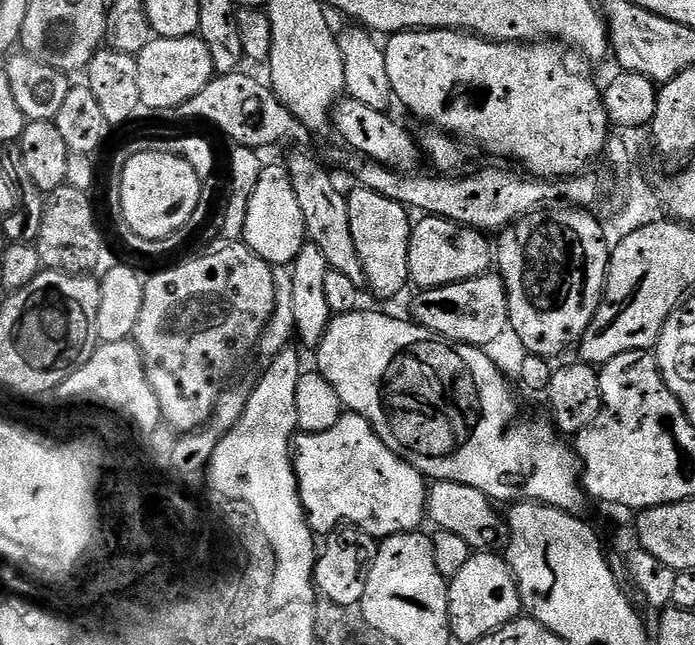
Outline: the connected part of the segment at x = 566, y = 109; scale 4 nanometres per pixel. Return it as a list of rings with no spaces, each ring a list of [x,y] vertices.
[[[422,28],[410,32],[393,32],[387,37],[388,44],[383,45],[386,54],[386,74],[390,74],[390,86],[393,97],[400,100],[420,120],[425,120],[433,129],[446,132],[457,141],[469,140],[480,148],[485,148],[492,156],[501,156],[504,160],[517,160],[525,168],[527,175],[542,180],[562,180],[566,176],[578,176],[589,167],[592,159],[604,151],[610,125],[604,109],[604,97],[601,89],[588,76],[580,72],[571,72],[564,61],[565,49],[556,42],[528,42],[522,44],[503,44],[497,40],[485,40],[470,32],[461,32],[455,28]]]

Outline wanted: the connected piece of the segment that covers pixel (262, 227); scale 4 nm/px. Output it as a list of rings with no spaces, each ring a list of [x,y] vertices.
[[[265,163],[258,178],[258,186],[254,186],[250,206],[246,210],[246,226],[242,240],[250,250],[254,250],[254,254],[258,254],[273,266],[291,265],[298,250],[302,250],[306,242],[302,209],[298,207],[298,198],[294,195],[290,174],[283,163]]]

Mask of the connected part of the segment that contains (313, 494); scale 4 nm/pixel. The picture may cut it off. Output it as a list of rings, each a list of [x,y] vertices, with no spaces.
[[[345,411],[340,420],[330,426],[330,430],[297,435],[292,464],[296,468],[300,501],[308,514],[308,524],[313,533],[327,534],[339,529],[342,522],[347,522],[351,527],[360,528],[368,536],[383,538],[403,532],[415,532],[421,527],[420,523],[425,523],[429,490],[425,476],[398,454],[391,452],[382,438],[378,438],[370,422],[366,422],[366,418],[356,412]]]

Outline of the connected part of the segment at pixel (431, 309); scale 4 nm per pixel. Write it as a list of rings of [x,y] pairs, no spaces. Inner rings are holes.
[[[499,275],[476,276],[472,280],[447,284],[441,288],[426,288],[415,294],[417,296],[412,300],[411,319],[456,344],[489,346],[503,332],[509,331],[506,286]]]

